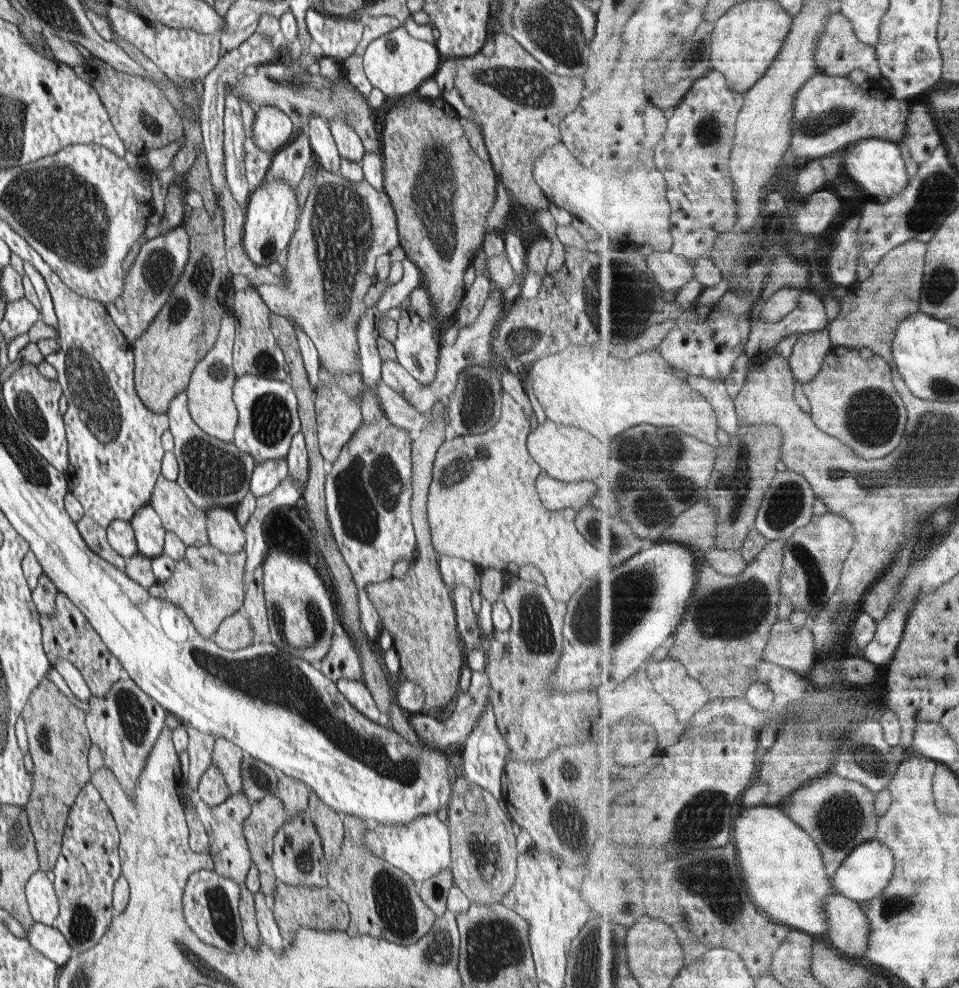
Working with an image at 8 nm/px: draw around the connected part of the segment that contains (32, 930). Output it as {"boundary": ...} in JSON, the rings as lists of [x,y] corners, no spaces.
{"boundary":[[[34,923],[27,930],[25,936],[36,951],[58,966],[64,966],[74,956],[70,949],[70,943],[55,926]]]}

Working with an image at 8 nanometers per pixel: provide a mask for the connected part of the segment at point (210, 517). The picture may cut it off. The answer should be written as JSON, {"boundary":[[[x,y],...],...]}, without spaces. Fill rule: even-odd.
{"boundary":[[[214,507],[204,512],[209,544],[222,553],[237,553],[245,548],[245,532],[232,511]]]}

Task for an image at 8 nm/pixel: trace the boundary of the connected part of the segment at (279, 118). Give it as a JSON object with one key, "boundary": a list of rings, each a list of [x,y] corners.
{"boundary":[[[263,106],[254,115],[254,144],[273,156],[296,134],[293,122],[275,106]]]}

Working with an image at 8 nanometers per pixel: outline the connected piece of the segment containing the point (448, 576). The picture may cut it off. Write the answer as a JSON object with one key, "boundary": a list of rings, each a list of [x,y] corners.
{"boundary":[[[440,555],[438,561],[441,577],[449,590],[453,590],[457,584],[464,584],[471,591],[480,591],[481,570],[471,562],[445,555]]]}

